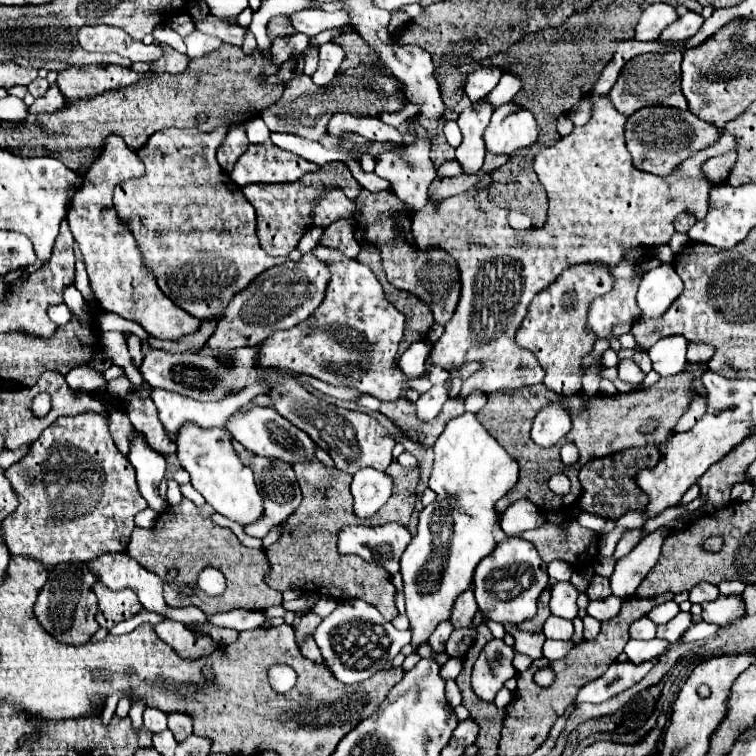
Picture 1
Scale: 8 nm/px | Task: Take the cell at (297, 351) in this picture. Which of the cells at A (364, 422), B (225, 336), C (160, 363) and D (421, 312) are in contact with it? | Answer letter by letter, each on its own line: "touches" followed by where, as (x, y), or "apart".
A: touches (281, 371)
B: touches (314, 309)
C: touches (254, 357)
D: touches (391, 302)

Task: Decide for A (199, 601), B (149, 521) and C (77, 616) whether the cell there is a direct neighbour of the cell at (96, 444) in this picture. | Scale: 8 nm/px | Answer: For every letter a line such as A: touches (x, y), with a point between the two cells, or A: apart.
A: touches (129, 539)
B: touches (136, 514)
C: touches (67, 562)

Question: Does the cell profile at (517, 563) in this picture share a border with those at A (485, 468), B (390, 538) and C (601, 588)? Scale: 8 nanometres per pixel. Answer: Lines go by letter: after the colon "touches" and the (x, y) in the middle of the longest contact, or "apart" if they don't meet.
A: touches (479, 562)
B: apart
C: apart

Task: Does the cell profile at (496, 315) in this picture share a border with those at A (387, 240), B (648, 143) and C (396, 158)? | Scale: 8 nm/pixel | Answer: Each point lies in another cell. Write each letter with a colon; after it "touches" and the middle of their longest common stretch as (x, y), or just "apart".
A: touches (458, 273)
B: touches (651, 172)
C: touches (420, 209)

